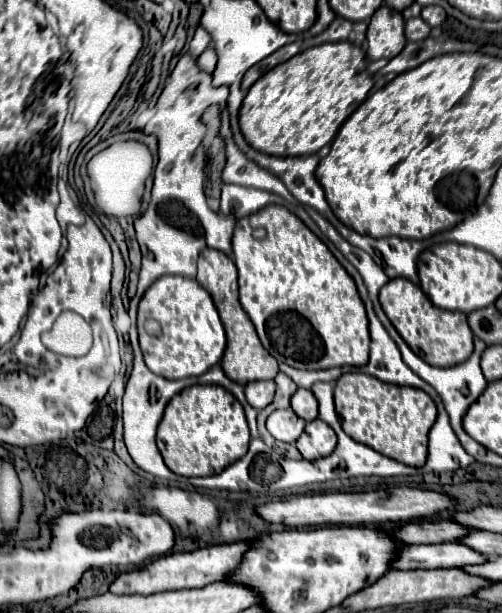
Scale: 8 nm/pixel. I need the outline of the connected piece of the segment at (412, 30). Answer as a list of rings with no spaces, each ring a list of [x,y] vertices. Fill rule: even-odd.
[[[410,18],[406,20],[406,40],[424,40],[426,36],[430,36],[430,26],[424,24],[424,20],[420,18]]]

